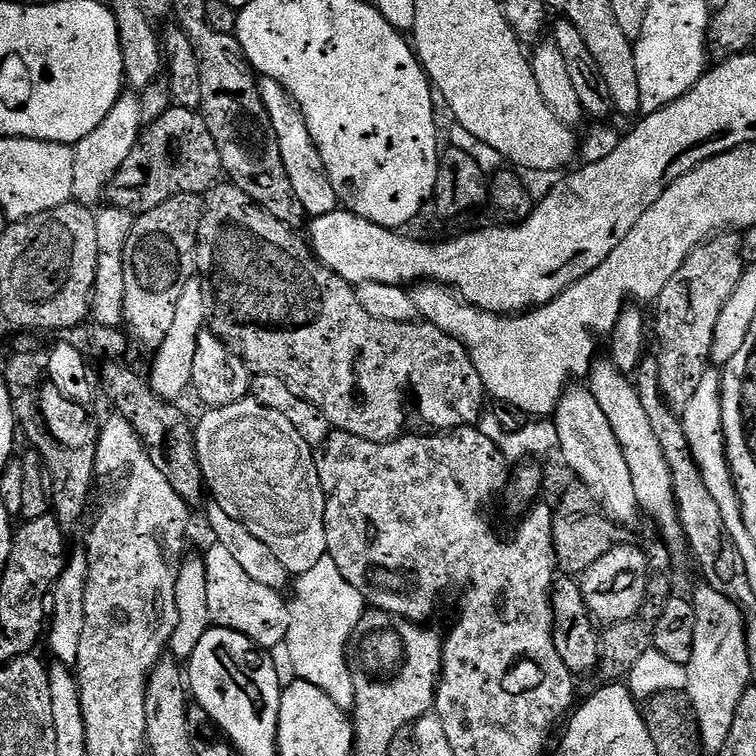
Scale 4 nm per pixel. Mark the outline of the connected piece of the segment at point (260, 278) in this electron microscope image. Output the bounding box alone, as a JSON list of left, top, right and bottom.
[196,182,486,444]

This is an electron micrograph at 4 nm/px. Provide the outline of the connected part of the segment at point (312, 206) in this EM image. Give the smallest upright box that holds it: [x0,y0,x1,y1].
[259,78,338,217]

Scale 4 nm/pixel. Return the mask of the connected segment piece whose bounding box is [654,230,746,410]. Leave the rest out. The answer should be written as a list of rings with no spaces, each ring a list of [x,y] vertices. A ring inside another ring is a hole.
[[[732,230],[721,231],[719,234],[709,236],[688,255],[682,262],[678,274],[674,274],[670,282],[666,282],[662,294],[654,301],[656,336],[660,339],[658,378],[661,382],[661,393],[673,409],[684,409],[686,402],[694,398],[694,390],[698,390],[698,386],[702,383],[702,374],[710,370],[714,326],[718,326],[718,314],[722,314],[722,306],[726,306],[730,294],[734,294],[738,282],[744,277],[745,267],[740,253],[740,236]]]

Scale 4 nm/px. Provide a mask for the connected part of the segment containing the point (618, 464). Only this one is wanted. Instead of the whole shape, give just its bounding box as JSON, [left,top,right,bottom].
[554,387,642,526]

